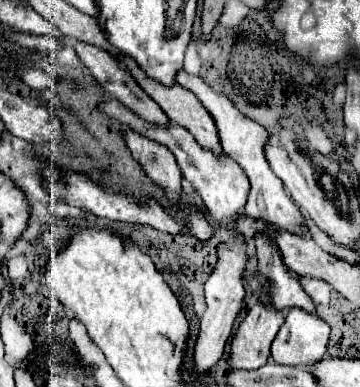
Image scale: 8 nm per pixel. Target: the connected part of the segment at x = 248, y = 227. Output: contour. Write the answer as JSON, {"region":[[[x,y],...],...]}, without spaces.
{"region":[[[245,216],[245,218],[239,218],[239,220],[237,220],[235,228],[237,228],[237,232],[239,232],[243,238],[251,240],[255,232],[263,232],[267,226],[265,226],[265,222],[255,222],[255,220],[249,220],[249,218]]]}

